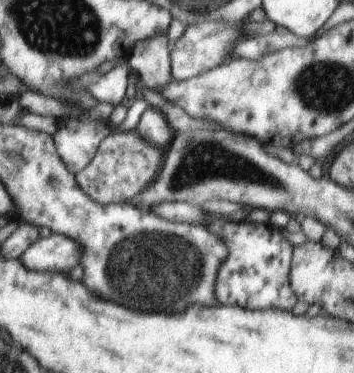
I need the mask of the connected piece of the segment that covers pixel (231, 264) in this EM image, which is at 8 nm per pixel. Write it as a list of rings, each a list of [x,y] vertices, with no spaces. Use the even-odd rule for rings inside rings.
[[[211,214],[211,219],[207,221],[207,229],[215,233],[217,237],[222,237],[226,241],[229,250],[229,259],[218,269],[217,284],[215,293],[219,293],[219,301],[223,305],[239,305],[245,309],[285,309],[291,311],[297,303],[297,297],[293,286],[290,284],[291,265],[291,243],[281,235],[277,235],[277,227],[272,224],[257,224],[249,222],[231,223],[223,219],[213,219],[215,214]]]

